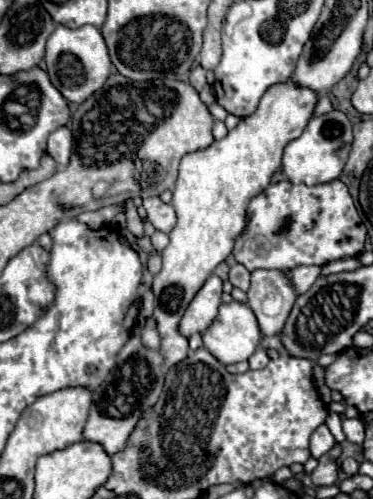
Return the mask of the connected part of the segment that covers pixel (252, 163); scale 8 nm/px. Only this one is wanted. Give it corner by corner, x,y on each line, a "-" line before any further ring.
291,82
269,86
259,108
243,118
223,140
215,140
209,148
195,150
181,158
179,178
173,190
177,224
169,232
169,246
161,252
163,266
153,278
153,318
161,334
161,354
165,356
167,368
179,364
189,352
187,338
177,332
185,308
217,264
225,262
231,254
235,238
245,228
245,210
251,198
269,186
271,176
281,168
283,148
303,134
307,122
313,118
315,104
317,94
313,90
299,90
299,86
291,86

